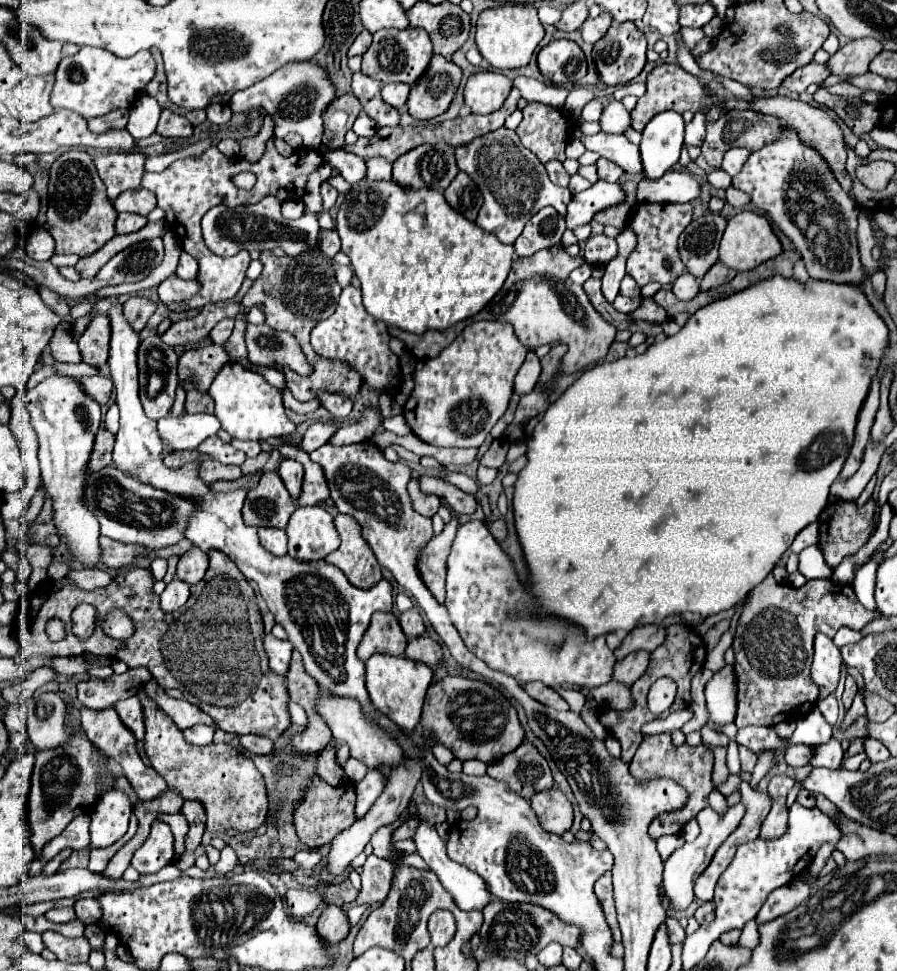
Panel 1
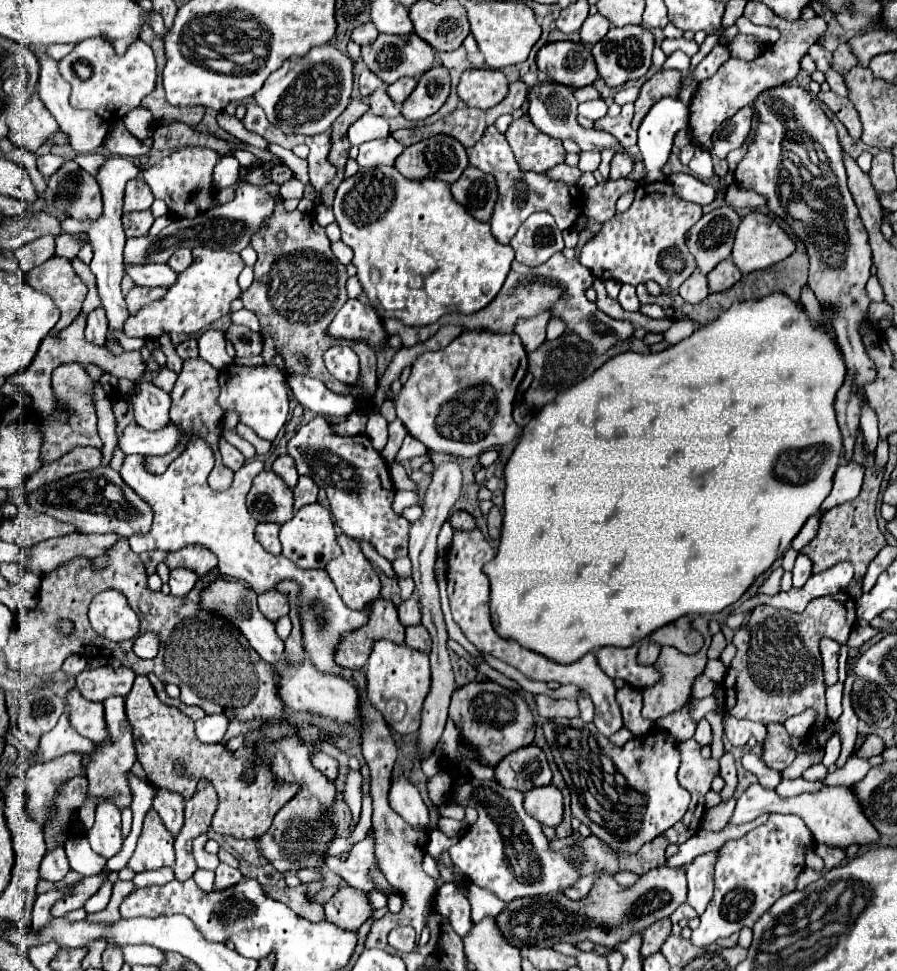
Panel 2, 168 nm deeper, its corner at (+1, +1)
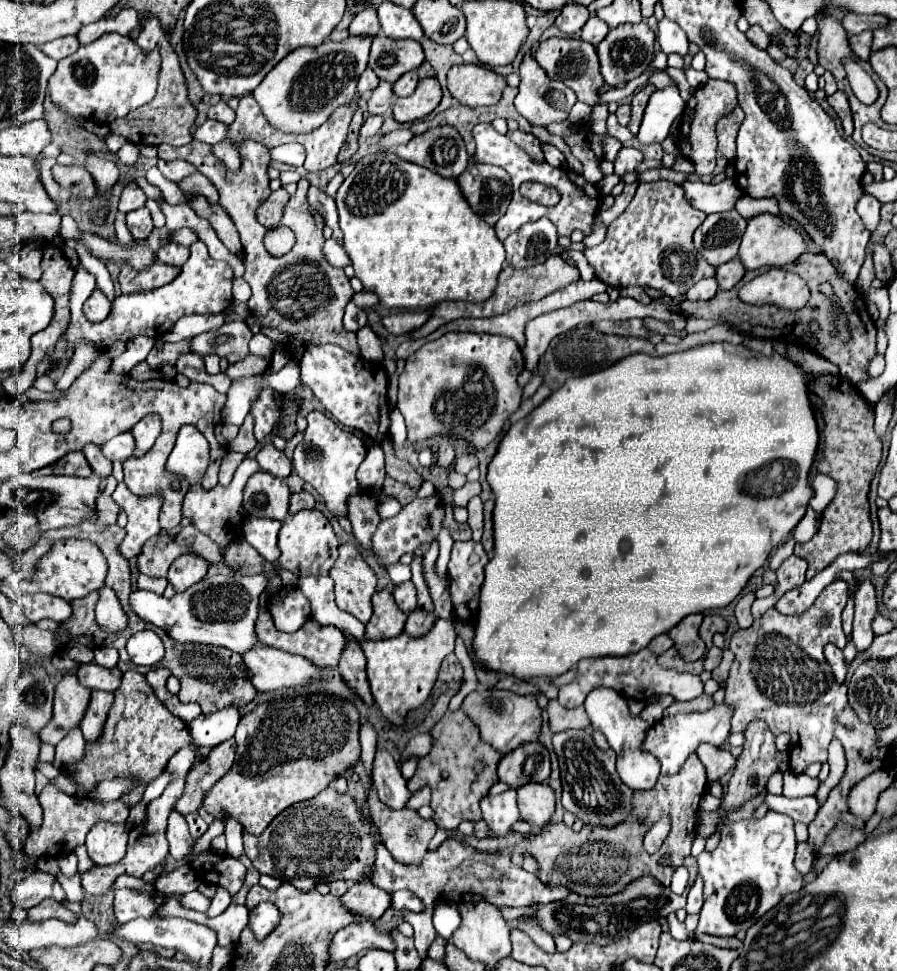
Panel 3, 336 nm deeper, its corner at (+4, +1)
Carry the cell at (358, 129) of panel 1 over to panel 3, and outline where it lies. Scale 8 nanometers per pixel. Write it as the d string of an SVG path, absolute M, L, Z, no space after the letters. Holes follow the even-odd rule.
M368 116L360 128L360 138L370 138L370 136L376 136L380 134L380 128L382 128L382 122L384 118L380 116Z

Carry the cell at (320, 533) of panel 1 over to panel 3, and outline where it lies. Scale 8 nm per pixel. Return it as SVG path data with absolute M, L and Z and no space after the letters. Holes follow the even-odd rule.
M300 510L294 516L288 516L282 522L278 534L278 546L282 550L278 564L284 570L300 576L326 576L338 558L338 540L332 530L332 524L320 510Z

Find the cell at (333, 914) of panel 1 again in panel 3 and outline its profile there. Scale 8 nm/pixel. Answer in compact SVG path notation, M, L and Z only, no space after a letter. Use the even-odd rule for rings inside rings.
M356 882L340 898L340 902L344 908L360 918L358 922L376 922L390 906L390 894L382 888L376 888L374 884Z

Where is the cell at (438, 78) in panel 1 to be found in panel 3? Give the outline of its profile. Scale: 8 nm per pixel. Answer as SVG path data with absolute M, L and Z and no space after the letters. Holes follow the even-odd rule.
M434 76L422 78L412 96L394 100L394 106L392 106L394 120L396 122L422 120L440 104L440 98L442 98L442 88L438 80Z

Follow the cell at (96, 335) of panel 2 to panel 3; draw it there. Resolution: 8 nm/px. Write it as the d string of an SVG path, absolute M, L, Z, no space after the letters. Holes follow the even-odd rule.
M96 288L94 294L84 302L84 316L90 320L90 322L102 322L106 320L110 312L110 302L108 298Z

